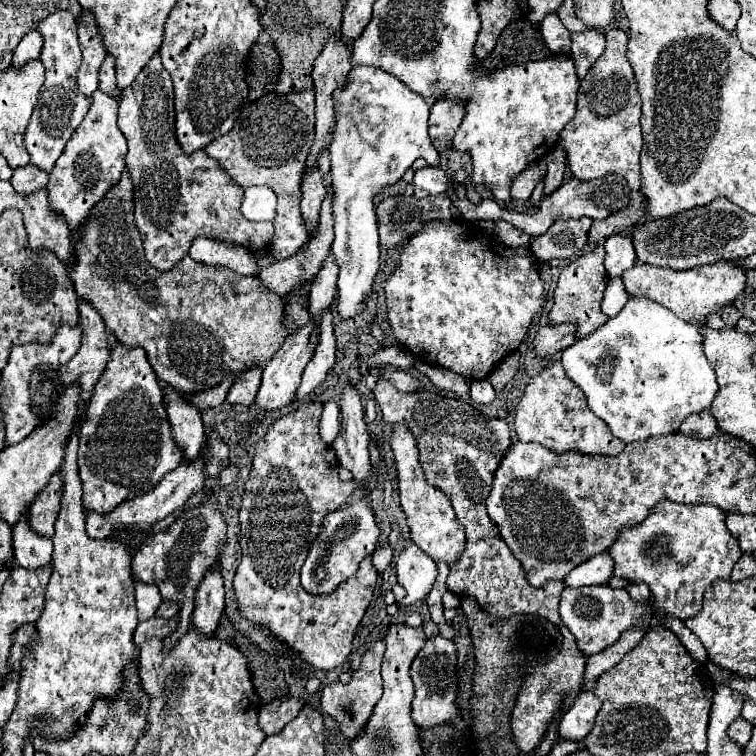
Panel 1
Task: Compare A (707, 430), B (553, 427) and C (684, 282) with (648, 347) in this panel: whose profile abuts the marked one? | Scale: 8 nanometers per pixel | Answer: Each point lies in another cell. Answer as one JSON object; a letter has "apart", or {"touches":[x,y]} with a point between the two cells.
{"A":{"touches":[691,414]},"B":{"touches":[588,403]},"C":{"touches":[666,308]}}

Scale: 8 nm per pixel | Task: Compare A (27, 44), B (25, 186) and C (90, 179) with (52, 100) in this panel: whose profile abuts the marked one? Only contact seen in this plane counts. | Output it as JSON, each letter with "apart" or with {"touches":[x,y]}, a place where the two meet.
{"A":{"touches":[42,43]},"B":{"touches":[38,167]},"C":{"touches":[72,135]}}

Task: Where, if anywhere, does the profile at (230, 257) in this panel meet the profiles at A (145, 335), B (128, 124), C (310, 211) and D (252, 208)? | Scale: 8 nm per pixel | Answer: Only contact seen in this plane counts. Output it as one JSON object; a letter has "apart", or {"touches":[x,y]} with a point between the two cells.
{"A":{"touches":[222,266]},"B":{"touches":[219,240]},"C":"apart","D":"apart"}

